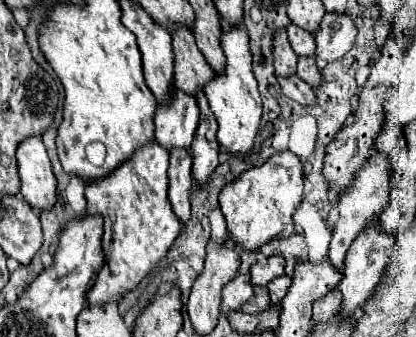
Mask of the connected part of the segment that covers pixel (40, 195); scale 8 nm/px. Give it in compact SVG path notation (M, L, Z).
M30 136L18 144L16 162L24 200L36 210L50 210L56 204L56 178L42 140Z

